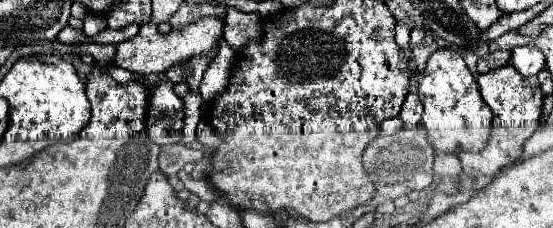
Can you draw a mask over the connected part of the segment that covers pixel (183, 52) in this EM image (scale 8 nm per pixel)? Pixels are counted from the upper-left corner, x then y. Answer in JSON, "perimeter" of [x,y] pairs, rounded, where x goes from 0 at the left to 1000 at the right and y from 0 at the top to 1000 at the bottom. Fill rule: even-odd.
{"perimeter":[[[369,75],[369,83],[333,118],[329,136],[311,136],[304,154],[289,154],[282,110],[268,101],[268,110],[253,118],[253,145],[246,162],[228,171],[228,180],[210,197],[210,250],[206,250],[203,285],[221,294],[221,303],[239,311],[239,320],[253,320],[253,329],[297,320],[300,303],[307,303],[325,259],[380,232],[383,206],[401,180],[401,154],[405,154],[405,101],[387,83],[387,75]]]}

